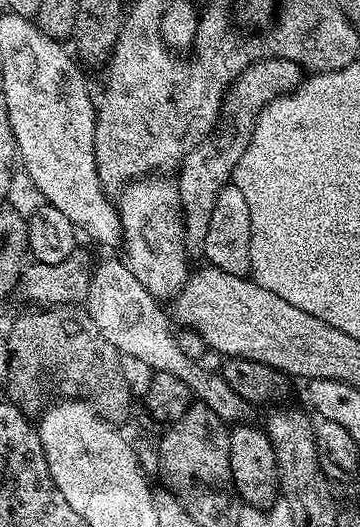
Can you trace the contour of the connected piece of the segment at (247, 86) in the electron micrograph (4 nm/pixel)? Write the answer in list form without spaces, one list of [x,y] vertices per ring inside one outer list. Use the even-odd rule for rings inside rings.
[[[269,56],[250,63],[234,79],[233,85],[226,91],[222,100],[220,131],[226,135],[207,135],[200,145],[196,145],[196,149],[192,149],[182,158],[176,171],[176,182],[184,212],[182,223],[186,234],[185,244],[191,252],[202,251],[204,237],[208,237],[208,221],[212,221],[212,205],[216,205],[220,189],[231,182],[234,168],[237,167],[244,149],[250,144],[250,135],[254,132],[259,113],[272,100],[291,93],[303,77],[303,68],[287,58]]]

